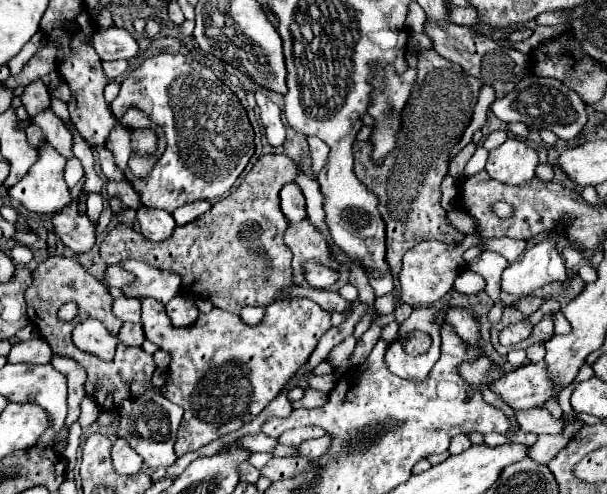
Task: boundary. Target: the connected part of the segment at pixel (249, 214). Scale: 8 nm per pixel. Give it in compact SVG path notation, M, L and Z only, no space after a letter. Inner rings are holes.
M263 155L231 195L213 203L213 207L193 223L175 227L169 239L155 243L145 239L139 231L127 227L125 223L119 223L115 229L107 233L107 237L99 245L99 253L107 265L115 265L125 259L137 259L157 269L175 271L182 277L181 295L193 295L195 299L209 299L215 307L221 307L231 313L239 313L247 305L267 307L285 287L295 285L293 269L291 269L293 255L289 247L283 243L283 231L287 229L289 221L281 213L279 191L285 183L293 181L297 173L299 173L299 163L289 159L287 155Z

